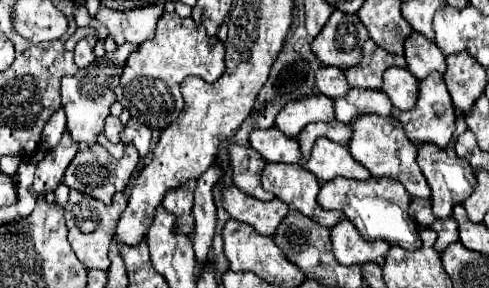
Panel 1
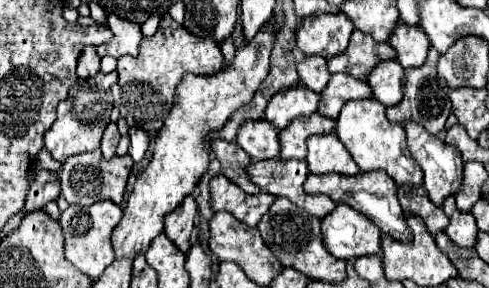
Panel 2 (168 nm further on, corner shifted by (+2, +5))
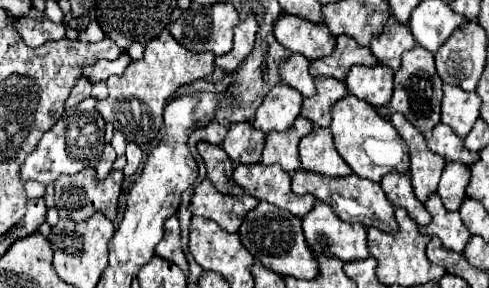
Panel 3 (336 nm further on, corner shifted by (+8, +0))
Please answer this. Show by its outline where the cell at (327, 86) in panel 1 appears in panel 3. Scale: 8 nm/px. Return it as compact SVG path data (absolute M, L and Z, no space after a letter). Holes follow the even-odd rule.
M290 55L280 63L280 77L286 85L300 91L302 97L312 97L316 93L314 77L308 73L310 61L304 55Z

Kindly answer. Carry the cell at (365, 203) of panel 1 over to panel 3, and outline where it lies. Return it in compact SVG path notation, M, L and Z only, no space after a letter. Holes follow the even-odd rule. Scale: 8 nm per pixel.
M296 169L292 173L292 191L296 195L314 195L316 199L328 203L332 207L332 211L348 223L362 223L378 227L382 231L396 231L396 219L394 219L394 207L392 203L388 203L380 183L372 183L368 179L360 179L358 175L348 175L348 177L324 177L320 173L314 171L304 171L304 169Z

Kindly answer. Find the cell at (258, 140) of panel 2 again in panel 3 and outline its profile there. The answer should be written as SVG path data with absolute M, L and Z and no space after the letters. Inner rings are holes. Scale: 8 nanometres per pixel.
M232 123L228 135L224 139L224 151L232 159L232 163L252 165L260 161L264 147L264 133L246 123Z

